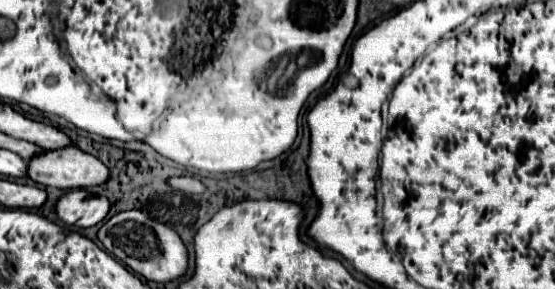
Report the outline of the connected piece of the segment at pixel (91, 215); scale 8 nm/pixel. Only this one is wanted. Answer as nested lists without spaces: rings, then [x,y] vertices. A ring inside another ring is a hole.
[[[75,189],[75,191],[67,191],[63,197],[59,197],[59,201],[55,205],[55,213],[67,225],[93,227],[107,217],[109,201],[107,201],[107,197],[91,195],[85,189]]]

